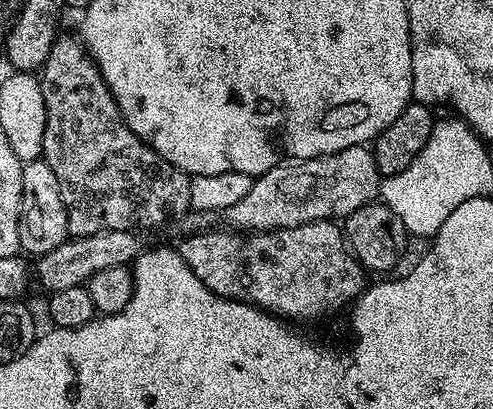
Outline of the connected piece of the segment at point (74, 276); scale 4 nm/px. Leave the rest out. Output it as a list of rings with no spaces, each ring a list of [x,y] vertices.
[[[100,231],[90,235],[78,235],[65,240],[63,245],[51,249],[51,253],[40,256],[35,263],[35,279],[41,282],[45,293],[62,291],[88,284],[89,278],[102,269],[129,267],[141,254],[142,236],[136,231]]]

